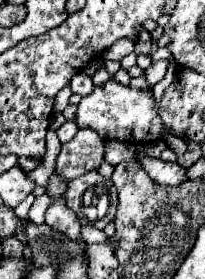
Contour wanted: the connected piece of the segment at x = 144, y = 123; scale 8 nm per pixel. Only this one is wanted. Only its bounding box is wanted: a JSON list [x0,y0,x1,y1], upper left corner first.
[76,79,172,145]

